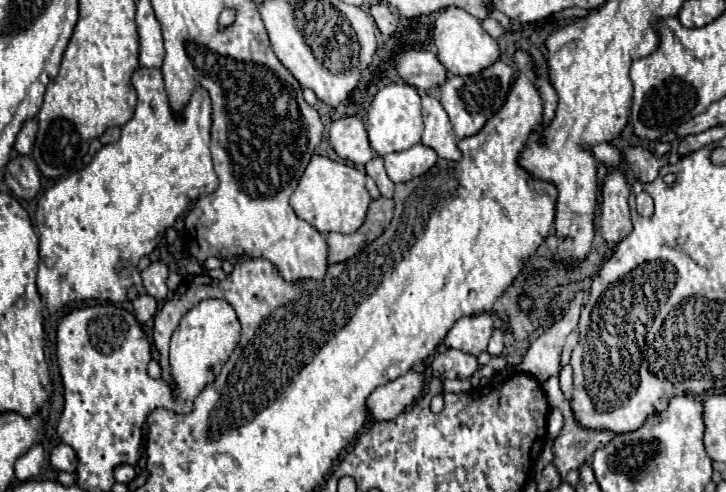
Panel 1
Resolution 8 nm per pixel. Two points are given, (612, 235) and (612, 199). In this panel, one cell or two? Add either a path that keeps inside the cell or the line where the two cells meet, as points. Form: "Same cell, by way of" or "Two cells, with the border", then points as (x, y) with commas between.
Same cell, by way of (616, 224)

